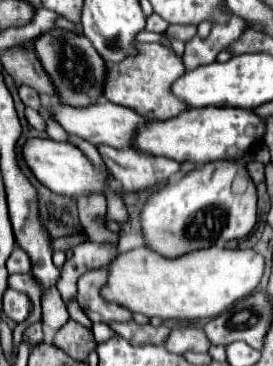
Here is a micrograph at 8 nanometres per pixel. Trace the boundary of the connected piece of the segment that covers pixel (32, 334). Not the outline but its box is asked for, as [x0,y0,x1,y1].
[24,323,44,345]

